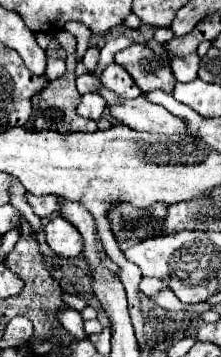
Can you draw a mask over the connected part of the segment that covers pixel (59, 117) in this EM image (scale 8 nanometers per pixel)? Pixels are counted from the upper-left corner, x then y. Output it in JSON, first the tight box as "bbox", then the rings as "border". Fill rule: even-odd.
{"bbox":[34,29,98,133],"border":[[[60,29],[56,33],[56,39],[60,41],[60,45],[66,49],[68,57],[66,57],[66,75],[62,75],[56,81],[50,81],[48,87],[40,93],[40,111],[36,115],[34,121],[34,129],[38,131],[58,131],[58,133],[76,133],[76,131],[98,131],[96,121],[90,121],[86,117],[80,117],[76,113],[76,105],[80,101],[80,93],[76,89],[76,75],[74,75],[74,67],[76,67],[76,37],[72,33],[68,33],[66,29]]]}

